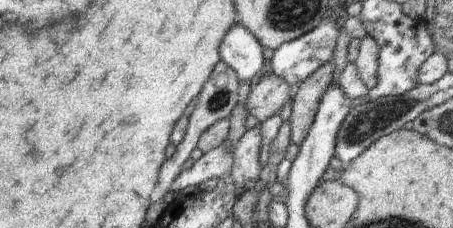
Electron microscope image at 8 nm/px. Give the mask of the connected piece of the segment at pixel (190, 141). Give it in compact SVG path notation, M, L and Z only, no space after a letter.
M219 62L211 72L209 79L205 82L202 90L199 92L197 103L193 112L188 117L188 126L185 137L181 140L179 145L176 145L176 151L172 157L165 158L161 164L158 173L158 183L160 188L164 191L169 191L171 183L182 172L183 163L191 157L192 151L198 147L198 141L202 133L205 133L214 123L228 118L233 111L233 108L241 101L238 89L240 86L240 79L225 62Z

